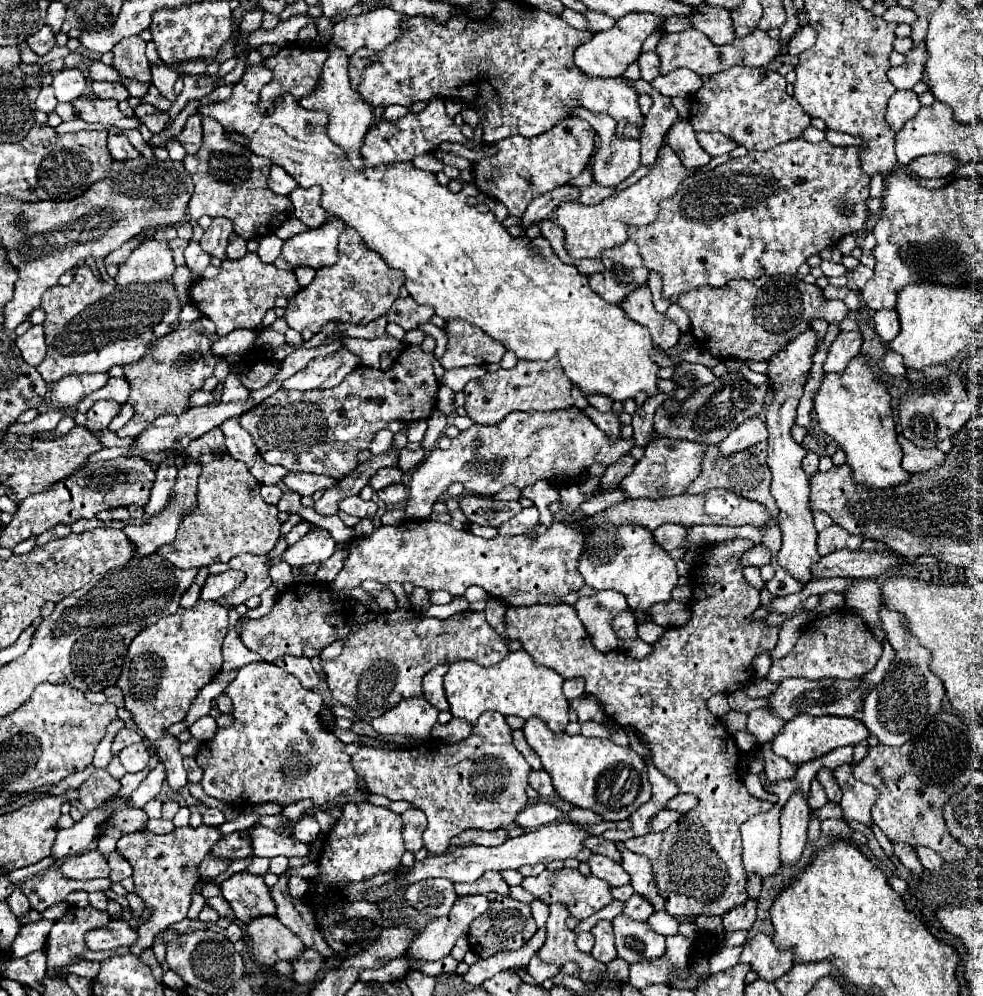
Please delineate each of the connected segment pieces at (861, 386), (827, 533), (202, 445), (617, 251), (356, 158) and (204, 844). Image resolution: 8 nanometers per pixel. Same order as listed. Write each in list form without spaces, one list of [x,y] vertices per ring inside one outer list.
[[[857,356],[841,374],[825,374],[815,396],[813,408],[821,430],[845,452],[847,464],[853,470],[853,480],[867,488],[891,488],[909,482],[909,472],[901,468],[903,454],[897,442],[889,400],[885,386],[873,378],[865,356]]]
[[[833,524],[829,528],[825,528],[823,532],[819,532],[819,540],[817,540],[817,552],[821,556],[835,552],[835,550],[857,550],[861,546],[863,538],[845,532],[841,526]]]
[[[213,428],[213,432],[191,440],[183,456],[201,464],[197,508],[183,516],[175,542],[161,546],[157,554],[181,570],[203,568],[215,562],[229,562],[241,552],[267,554],[279,538],[279,510],[273,504],[263,502],[259,494],[261,484],[249,474],[247,464],[235,460],[227,452],[225,434],[221,428]]]
[[[627,240],[625,244],[605,250],[601,254],[605,270],[589,278],[589,284],[597,296],[609,304],[621,304],[629,292],[647,284],[649,270],[641,260],[637,244]]]
[[[329,44],[329,58],[323,66],[323,72],[321,72],[321,88],[317,88],[313,92],[313,96],[305,96],[301,98],[301,106],[305,110],[321,110],[329,116],[329,122],[327,122],[327,136],[339,146],[343,148],[347,160],[355,166],[355,168],[361,168],[363,166],[363,158],[361,158],[361,144],[363,144],[363,138],[365,138],[365,132],[369,130],[371,126],[371,120],[373,120],[373,114],[371,110],[357,98],[357,92],[351,90],[349,86],[349,78],[347,78],[347,54],[341,52],[341,48]]]
[[[201,824],[197,828],[193,826],[175,828],[171,834],[165,836],[157,836],[151,834],[149,830],[141,830],[141,832],[125,834],[117,840],[115,852],[133,866],[135,894],[145,902],[145,908],[151,910],[149,920],[137,928],[141,936],[135,942],[135,946],[131,946],[132,954],[139,956],[145,948],[153,944],[153,938],[157,936],[159,930],[169,928],[171,924],[177,924],[183,918],[187,918],[187,910],[191,904],[191,890],[199,880],[197,866],[219,838],[221,834],[217,828]]]

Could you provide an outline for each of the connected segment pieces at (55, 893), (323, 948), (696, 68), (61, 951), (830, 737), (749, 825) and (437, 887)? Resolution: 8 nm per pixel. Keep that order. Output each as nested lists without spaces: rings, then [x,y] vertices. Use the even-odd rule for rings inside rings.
[[[47,868],[45,872],[35,874],[21,884],[21,890],[25,892],[25,896],[31,902],[31,908],[39,910],[39,912],[43,912],[45,908],[49,908],[57,902],[63,902],[67,898],[67,894],[73,890],[97,892],[97,890],[109,890],[109,888],[111,888],[109,878],[89,880],[83,884],[83,882],[63,878],[63,874],[57,868]]]
[[[279,876],[279,882],[271,888],[271,896],[277,904],[277,918],[295,932],[306,947],[319,952],[323,958],[335,958],[337,952],[329,946],[317,930],[315,913],[311,906],[301,898],[291,898],[287,892],[287,876]],[[303,932],[303,936],[299,934]]]
[[[689,28],[685,32],[677,32],[677,34],[667,34],[665,38],[661,38],[657,50],[655,50],[661,58],[661,74],[669,74],[673,72],[675,68],[689,68],[693,70],[695,74],[699,76],[705,76],[705,74],[717,74],[721,70],[727,70],[735,64],[739,66],[767,66],[779,52],[781,52],[781,46],[779,46],[779,40],[771,40],[767,32],[761,32],[761,30],[755,30],[753,34],[745,36],[745,38],[735,38],[735,42],[731,44],[725,44],[725,46],[715,46],[711,40],[707,40],[707,36],[695,28]]]
[[[91,905],[86,908],[69,908],[67,914],[57,920],[49,932],[47,944],[45,944],[45,954],[47,954],[47,978],[61,978],[67,980],[69,972],[63,972],[63,966],[71,966],[81,962],[81,954],[87,950],[85,948],[85,932],[104,927],[109,922],[109,914],[106,911],[100,911]]]
[[[799,714],[791,722],[787,722],[781,732],[773,738],[771,746],[777,756],[787,758],[791,764],[803,764],[815,758],[821,758],[829,754],[831,750],[839,746],[855,746],[859,742],[865,742],[869,738],[869,730],[861,720],[855,718],[839,718],[839,716],[809,716],[809,714]]]
[[[775,804],[769,812],[751,816],[741,826],[743,866],[745,866],[745,872],[749,876],[759,876],[761,880],[767,880],[767,878],[775,876],[779,872],[779,868],[781,868],[781,862],[779,862],[779,812],[781,812],[781,806]]]
[[[433,878],[433,880],[411,884],[405,892],[405,900],[417,910],[421,910],[423,914],[439,918],[451,910],[451,906],[457,900],[457,894],[453,890],[451,880]]]

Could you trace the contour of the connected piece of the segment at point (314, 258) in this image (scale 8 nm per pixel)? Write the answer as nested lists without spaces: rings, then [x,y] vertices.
[[[335,218],[321,228],[295,234],[283,242],[281,256],[285,256],[293,266],[331,266],[337,262],[337,240],[343,228],[345,224]]]

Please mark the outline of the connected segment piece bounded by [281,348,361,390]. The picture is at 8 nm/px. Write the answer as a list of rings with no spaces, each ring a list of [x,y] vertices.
[[[341,348],[333,356],[317,358],[307,368],[293,374],[283,382],[283,390],[313,390],[313,388],[333,388],[343,382],[343,378],[361,364],[359,356]]]

